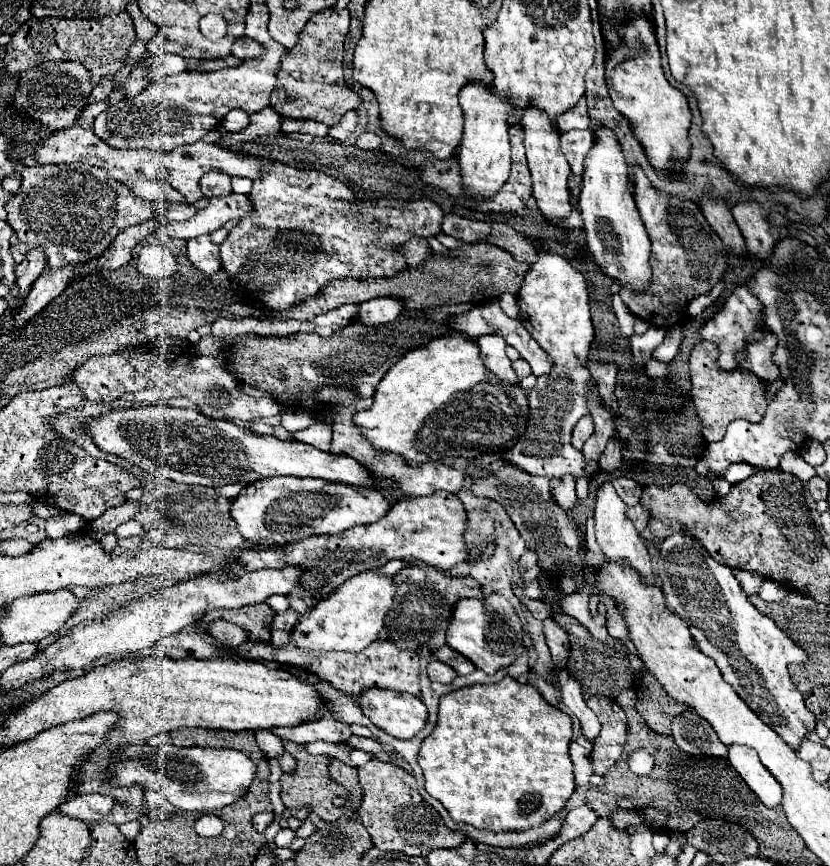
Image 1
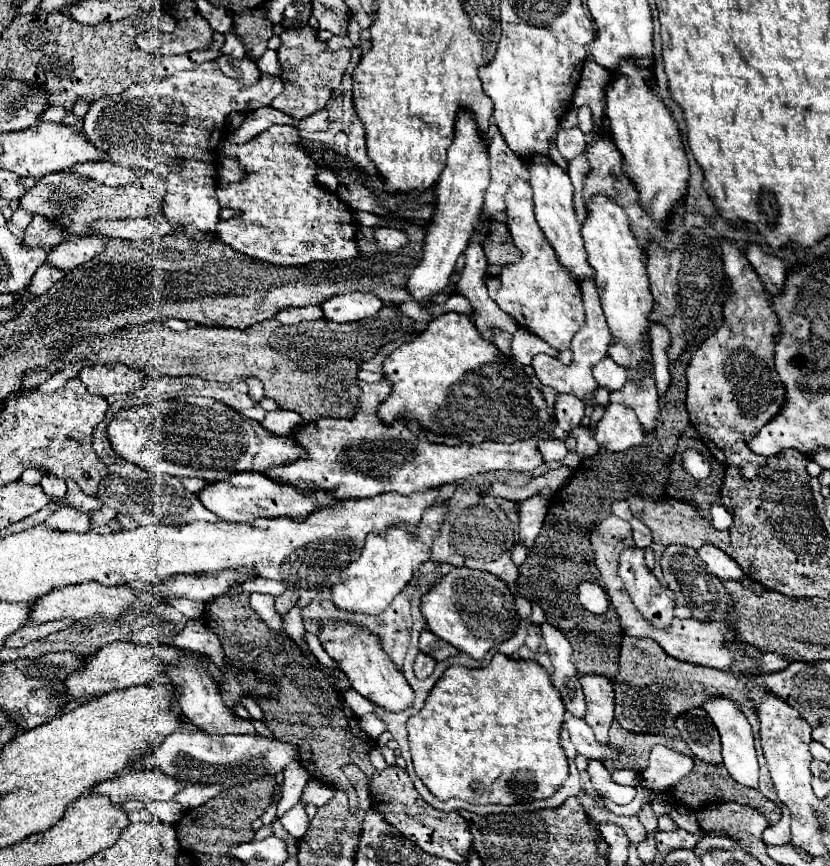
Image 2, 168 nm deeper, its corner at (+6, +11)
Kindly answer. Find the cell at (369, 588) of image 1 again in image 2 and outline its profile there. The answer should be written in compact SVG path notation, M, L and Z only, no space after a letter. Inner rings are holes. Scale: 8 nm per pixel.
M432 506L424 512L418 528L402 524L396 528L388 528L384 536L380 534L368 536L360 558L352 562L348 568L344 568L342 580L332 586L334 606L346 612L360 612L366 616L382 614L394 600L394 596L410 582L414 570L418 570L418 566L428 560L428 552L438 532L440 520L444 520L444 508Z

